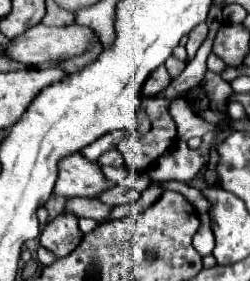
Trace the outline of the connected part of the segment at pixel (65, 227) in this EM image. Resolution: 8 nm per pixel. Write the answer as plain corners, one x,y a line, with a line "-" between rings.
62,213
40,233
40,245
56,255
56,259
66,257
82,241
82,231
78,229
78,217

